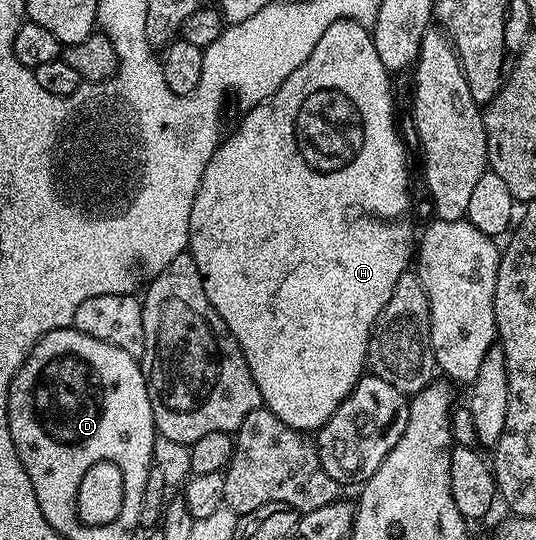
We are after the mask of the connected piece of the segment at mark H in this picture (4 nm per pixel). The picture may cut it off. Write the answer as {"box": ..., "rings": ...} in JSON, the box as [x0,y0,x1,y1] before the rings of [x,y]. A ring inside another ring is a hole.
{"box":[187,19,415,433],"rings":[[[354,19],[335,21],[327,33],[319,37],[319,45],[311,49],[311,57],[307,57],[307,61],[303,61],[303,65],[299,65],[299,69],[295,69],[283,85],[279,85],[271,98],[248,108],[242,114],[245,116],[241,124],[217,144],[213,156],[205,163],[205,172],[201,174],[201,184],[191,205],[187,253],[195,265],[199,265],[199,277],[203,277],[207,301],[215,305],[215,313],[223,317],[239,349],[243,349],[251,377],[255,377],[255,385],[259,385],[263,406],[275,413],[279,421],[291,425],[291,429],[306,433],[320,431],[366,370],[373,322],[379,317],[383,305],[391,301],[395,281],[399,281],[415,255],[415,231],[413,235],[413,223],[409,220],[409,171],[405,168],[405,143],[393,120],[393,87],[389,78],[391,72],[379,59],[370,28],[356,23]]]}

